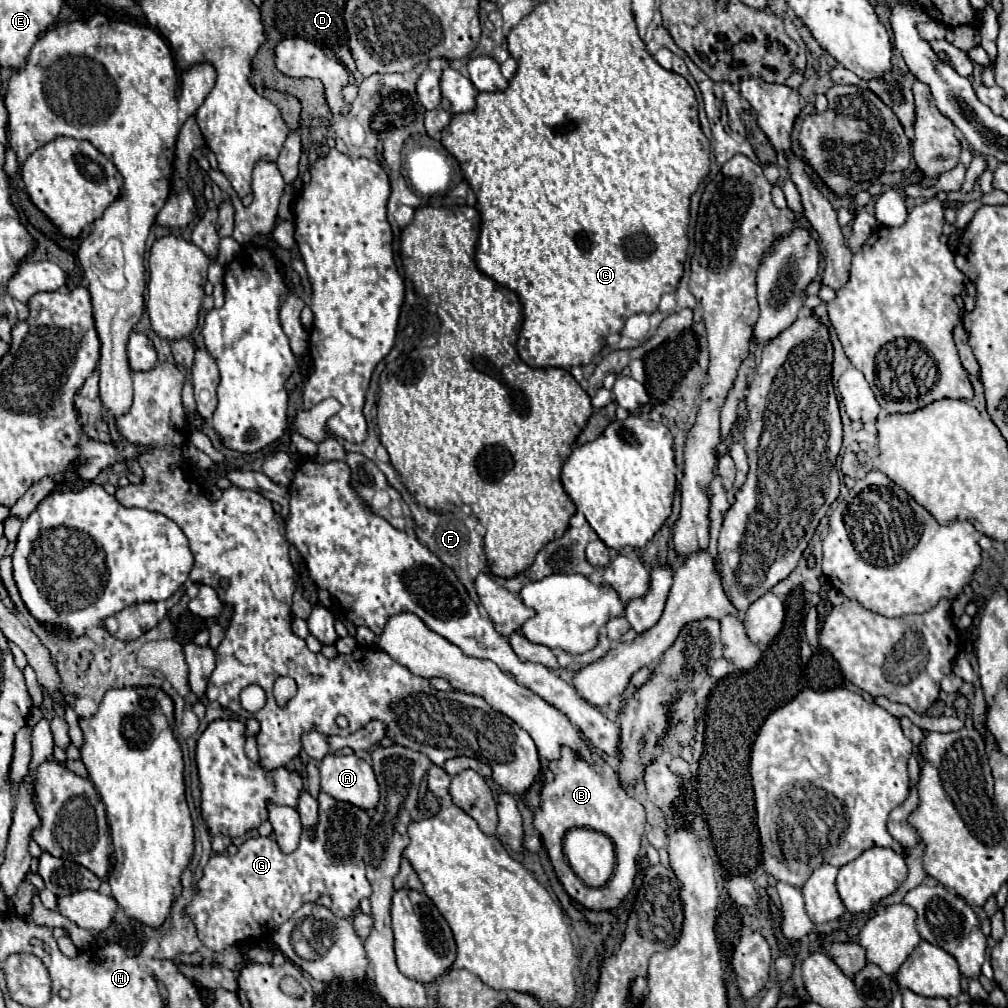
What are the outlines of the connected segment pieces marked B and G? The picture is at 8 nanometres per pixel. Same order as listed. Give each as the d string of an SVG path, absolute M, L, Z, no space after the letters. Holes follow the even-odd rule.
M562 747L560 759L550 761L548 769L554 773L554 781L546 783L542 789L542 807L534 813L534 827L540 831L548 857L556 869L558 879L562 881L566 893L594 911L608 911L622 903L622 899L630 893L636 877L636 857L640 851L640 839L644 835L646 817L644 807L628 793L622 791L614 769L604 761L602 753L592 747L592 763L586 763L574 749ZM572 827L596 829L612 839L616 847L616 865L610 881L604 887L588 887L582 879L576 877L570 863L562 853L562 839L566 831Z
M326 793L318 795L318 805L314 839L312 829L304 829L300 845L292 853L282 853L276 839L258 835L244 841L232 857L210 857L192 901L186 905L186 915L192 919L200 941L212 951L222 951L248 937L274 933L296 909L316 901L320 895L332 899L332 913L338 917L352 917L360 901L370 897L372 887L362 861L364 835L370 823L368 813L356 805L336 801Z

